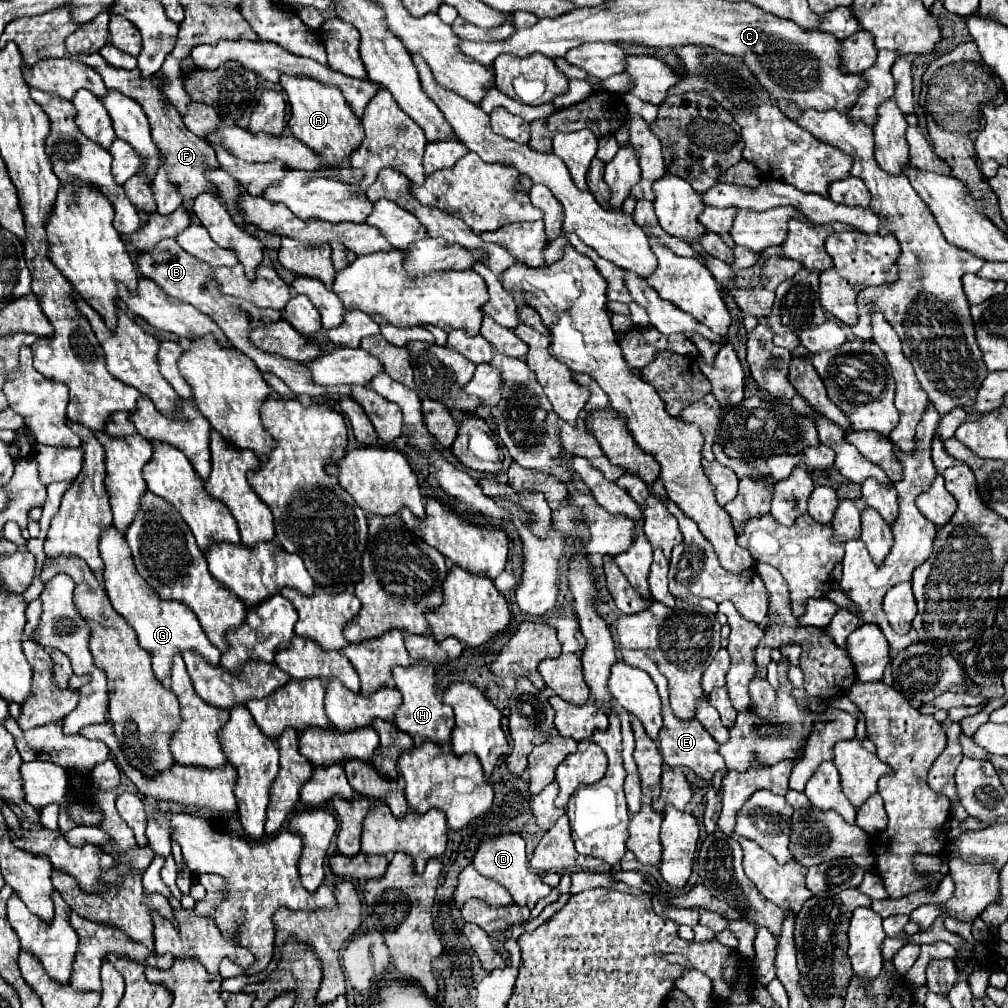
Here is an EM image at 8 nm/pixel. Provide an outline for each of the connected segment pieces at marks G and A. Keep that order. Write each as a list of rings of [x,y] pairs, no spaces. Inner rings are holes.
[[[114,526],[104,530],[100,536],[100,556],[104,560],[104,586],[106,586],[108,598],[114,606],[114,610],[118,614],[122,614],[126,618],[126,622],[130,622],[130,626],[136,630],[138,642],[152,656],[154,674],[162,684],[166,684],[170,678],[172,656],[176,652],[192,650],[192,652],[204,656],[214,666],[220,662],[220,650],[208,642],[208,638],[204,636],[202,626],[200,626],[198,618],[192,614],[192,610],[188,610],[188,606],[184,606],[182,602],[162,600],[162,598],[158,598],[158,594],[152,588],[148,588],[144,578],[136,572],[132,552],[128,550],[128,542],[126,542],[124,534],[120,534],[120,530],[116,530]]]
[[[282,76],[280,84],[290,102],[292,118],[288,120],[288,126],[292,136],[324,158],[324,170],[314,170],[314,174],[324,174],[324,178],[342,178],[344,184],[360,182],[360,170],[352,170],[348,162],[352,150],[356,150],[356,146],[364,140],[364,128],[342,98],[342,92],[336,86],[326,86],[306,76]],[[332,162],[344,162],[344,166],[340,166],[340,170],[326,170]]]

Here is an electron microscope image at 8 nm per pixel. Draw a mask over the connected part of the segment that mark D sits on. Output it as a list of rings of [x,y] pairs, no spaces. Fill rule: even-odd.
[[[502,834],[502,836],[494,836],[494,838],[482,838],[482,842],[480,842],[480,846],[478,846],[476,854],[474,854],[472,866],[480,874],[500,882],[512,894],[514,902],[520,904],[520,906],[534,908],[536,902],[542,896],[548,896],[550,890],[552,890],[550,886],[542,884],[538,874],[530,872],[528,858],[526,858],[526,852],[524,852],[524,838],[520,834]]]

